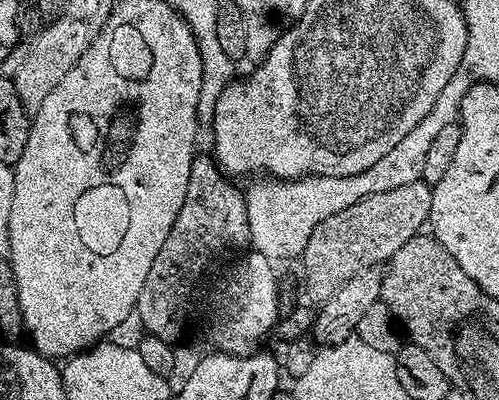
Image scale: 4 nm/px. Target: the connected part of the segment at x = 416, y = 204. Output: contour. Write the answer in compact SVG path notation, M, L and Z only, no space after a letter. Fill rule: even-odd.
M418 179L394 190L362 197L356 204L330 214L320 225L314 226L302 255L307 303L312 306L325 304L342 285L354 278L354 274L383 265L395 252L402 250L402 246L423 229L420 227L429 223L432 190L433 185Z

